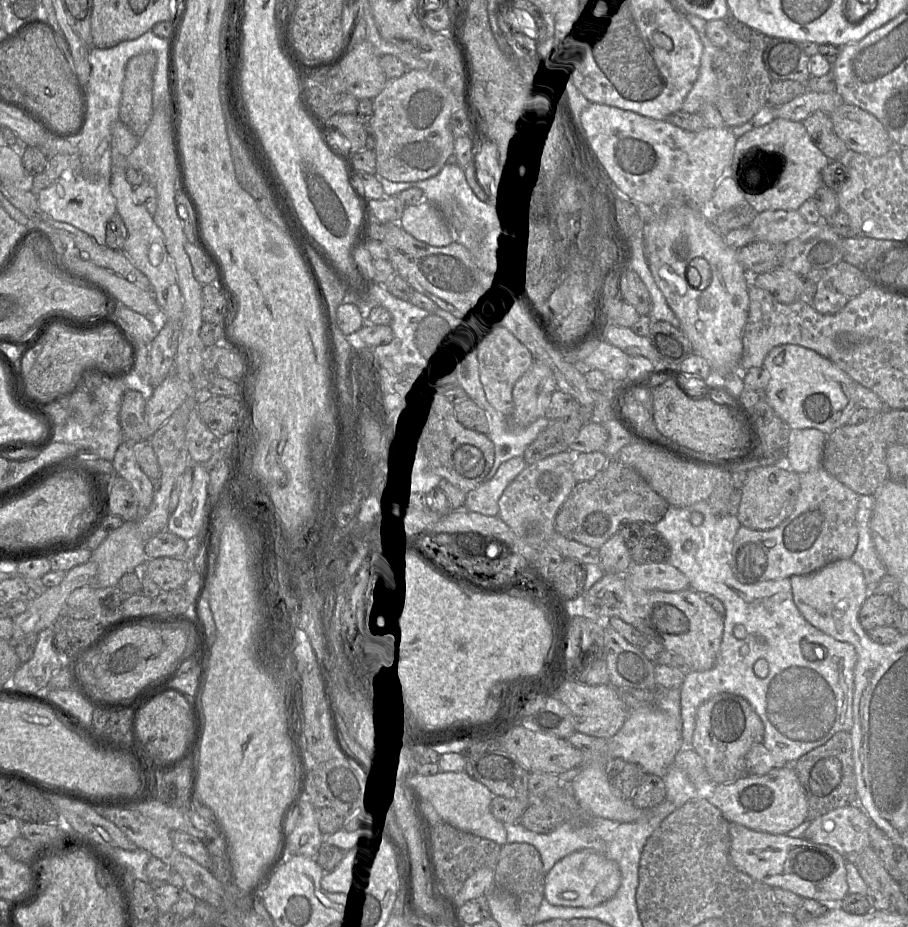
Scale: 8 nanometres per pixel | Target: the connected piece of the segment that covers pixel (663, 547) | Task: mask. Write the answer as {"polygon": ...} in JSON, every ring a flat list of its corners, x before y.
{"polygon":[[632,522,620,528,619,533,624,538,633,563,668,562,669,545,654,525,648,522]]}

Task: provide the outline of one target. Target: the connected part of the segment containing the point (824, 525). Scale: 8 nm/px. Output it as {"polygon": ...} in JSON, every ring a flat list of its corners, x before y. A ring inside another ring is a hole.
{"polygon":[[823,467,800,473,800,489,793,512,771,530,740,526,731,550,730,566,744,584,790,578,815,572,837,560,851,559,858,543,856,513,859,494]]}

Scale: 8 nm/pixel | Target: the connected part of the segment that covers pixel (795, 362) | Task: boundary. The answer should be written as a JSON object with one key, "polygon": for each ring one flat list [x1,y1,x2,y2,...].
{"polygon":[[781,344,770,350,762,367,770,374,766,400,791,429,815,428,829,435,848,424,857,406,855,381,829,359,800,345]]}

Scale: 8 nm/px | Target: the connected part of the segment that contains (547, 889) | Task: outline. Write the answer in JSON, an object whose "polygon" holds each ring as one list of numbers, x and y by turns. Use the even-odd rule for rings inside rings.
{"polygon":[[583,849,557,861,545,875,544,898,556,906,591,908,612,898,620,883,621,872,615,861,592,849]]}

